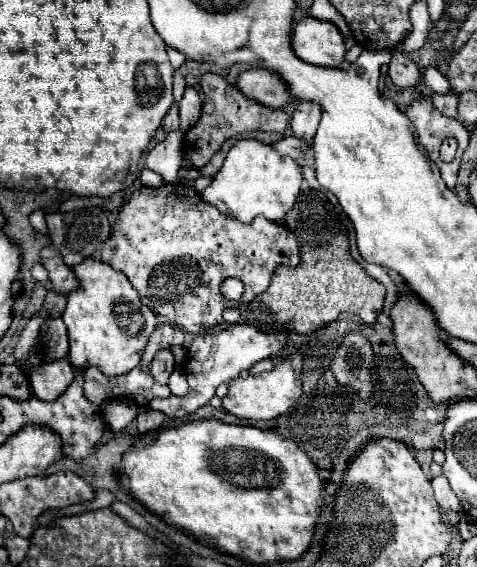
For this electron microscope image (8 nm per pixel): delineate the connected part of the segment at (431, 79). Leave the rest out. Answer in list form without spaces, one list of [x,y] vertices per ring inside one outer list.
[[[434,67],[424,69],[422,81],[424,81],[432,91],[436,91],[436,93],[440,93],[440,95],[448,95],[448,93],[450,93],[450,83],[448,83],[448,79],[446,79],[438,69],[434,69]]]

